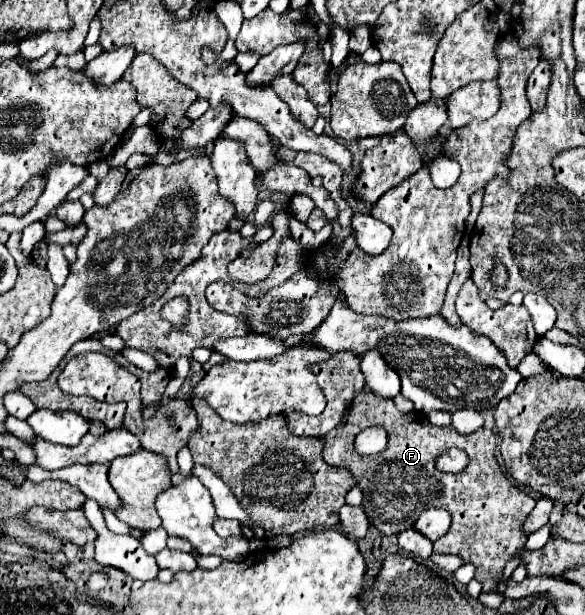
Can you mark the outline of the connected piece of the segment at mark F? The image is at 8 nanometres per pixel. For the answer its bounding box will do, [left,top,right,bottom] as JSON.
[322,390,536,592]

